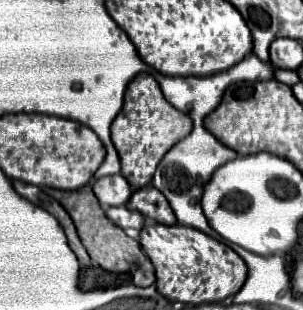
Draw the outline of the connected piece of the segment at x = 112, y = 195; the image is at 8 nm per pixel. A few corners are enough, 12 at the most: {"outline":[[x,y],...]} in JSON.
{"outline":[[122,175],[102,177],[94,195],[104,209],[126,205],[132,191]]}

